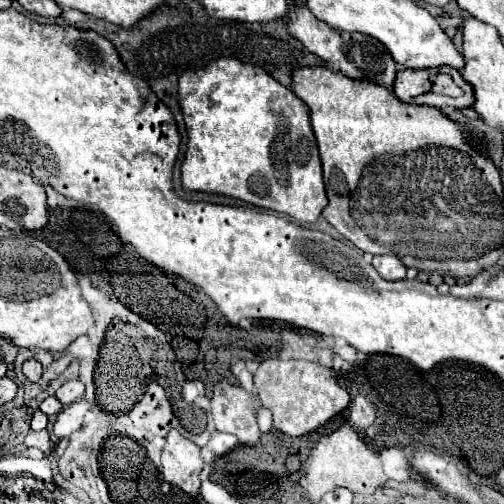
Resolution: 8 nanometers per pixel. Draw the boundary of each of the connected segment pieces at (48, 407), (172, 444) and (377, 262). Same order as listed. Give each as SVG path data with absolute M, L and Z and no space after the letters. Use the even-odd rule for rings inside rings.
M49 396L49 398L43 400L41 406L39 406L39 410L43 410L47 416L49 416L49 414L57 414L61 408L63 408L63 404L61 404L55 396Z
M171 430L161 456L161 472L165 474L165 480L191 496L197 496L201 470L203 458L199 454L199 446L177 430Z
M385 254L385 256L373 256L371 264L375 266L375 270L385 278L385 280L401 280L405 278L405 266L403 262L393 256L393 254Z

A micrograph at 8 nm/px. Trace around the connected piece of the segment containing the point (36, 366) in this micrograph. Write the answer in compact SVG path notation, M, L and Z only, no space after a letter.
M31 358L31 360L23 362L23 374L25 374L25 378L29 378L31 382L39 382L41 372L43 372L43 368L41 368L41 364L39 364L37 360Z

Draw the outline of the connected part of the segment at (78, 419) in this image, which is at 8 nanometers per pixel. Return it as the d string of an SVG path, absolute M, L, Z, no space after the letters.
M81 400L81 402L75 402L75 404L69 404L65 406L59 414L57 414L57 420L53 424L53 434L59 438L59 440L65 440L69 438L73 432L77 432L83 424L83 416L87 414L89 410L89 402L87 400Z

